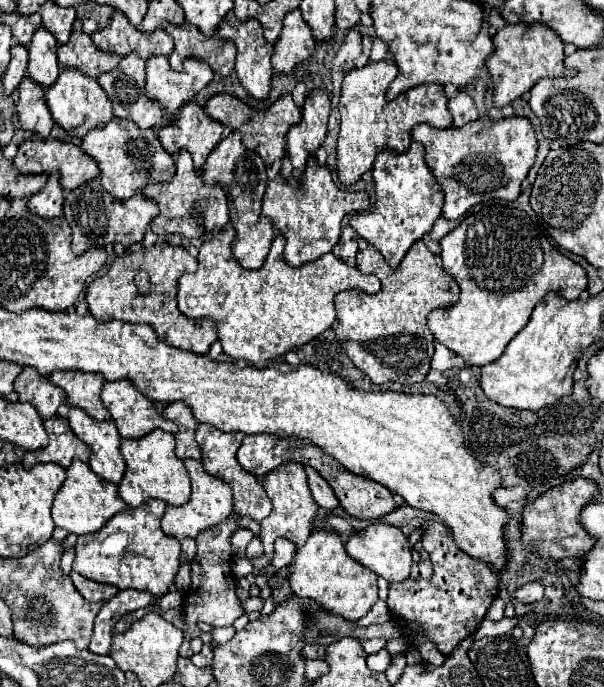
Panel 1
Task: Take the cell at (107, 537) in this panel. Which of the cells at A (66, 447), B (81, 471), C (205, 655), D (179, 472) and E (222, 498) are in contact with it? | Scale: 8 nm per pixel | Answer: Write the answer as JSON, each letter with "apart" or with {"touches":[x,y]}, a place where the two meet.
{"A":"apart","B":{"touches":[103,525]},"C":"apart","D":{"touches":[147,501]},"E":{"touches":[162,529]}}

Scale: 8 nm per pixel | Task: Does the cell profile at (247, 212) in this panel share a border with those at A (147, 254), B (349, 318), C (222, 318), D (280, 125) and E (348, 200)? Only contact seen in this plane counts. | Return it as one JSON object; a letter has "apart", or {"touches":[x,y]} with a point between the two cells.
{"A":"apart","B":"apart","C":{"touches":[234,254]},"D":{"touches":[246,148]},"E":{"touches":[264,216]}}

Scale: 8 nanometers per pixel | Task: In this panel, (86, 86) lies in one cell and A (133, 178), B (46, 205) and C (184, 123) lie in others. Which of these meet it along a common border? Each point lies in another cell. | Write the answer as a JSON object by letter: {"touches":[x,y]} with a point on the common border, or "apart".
{"A":{"touches":[97,126]},"B":"apart","C":"apart"}

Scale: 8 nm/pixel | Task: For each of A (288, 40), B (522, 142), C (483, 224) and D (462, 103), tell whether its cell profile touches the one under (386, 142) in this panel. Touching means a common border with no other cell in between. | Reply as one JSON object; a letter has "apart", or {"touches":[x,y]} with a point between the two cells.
{"A":"apart","B":{"touches":[428,125]},"C":"apart","D":{"touches":[450,112]}}

